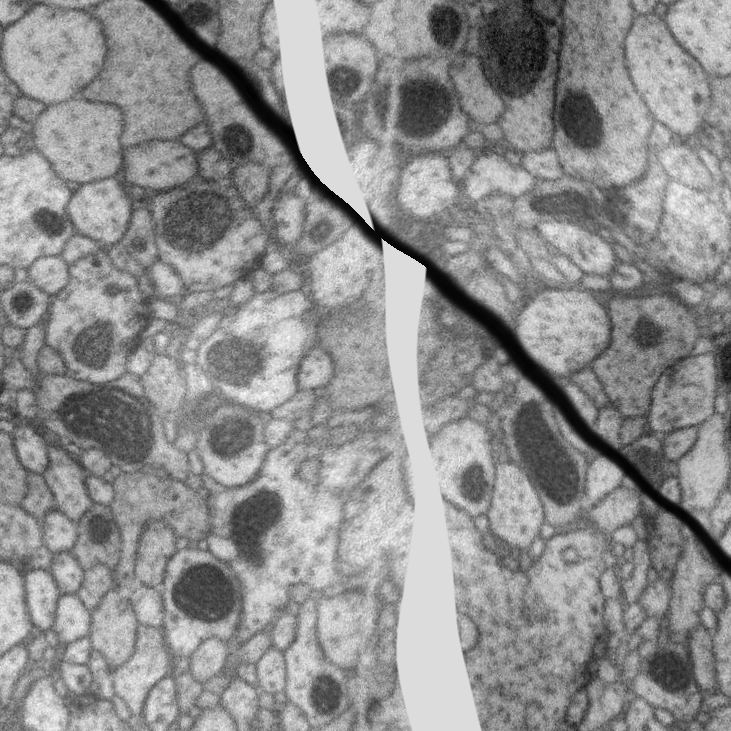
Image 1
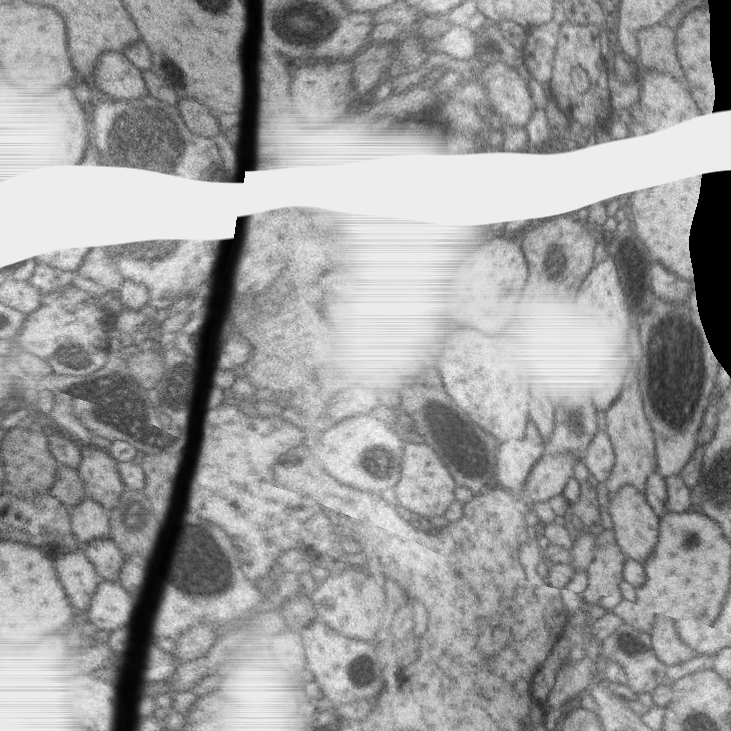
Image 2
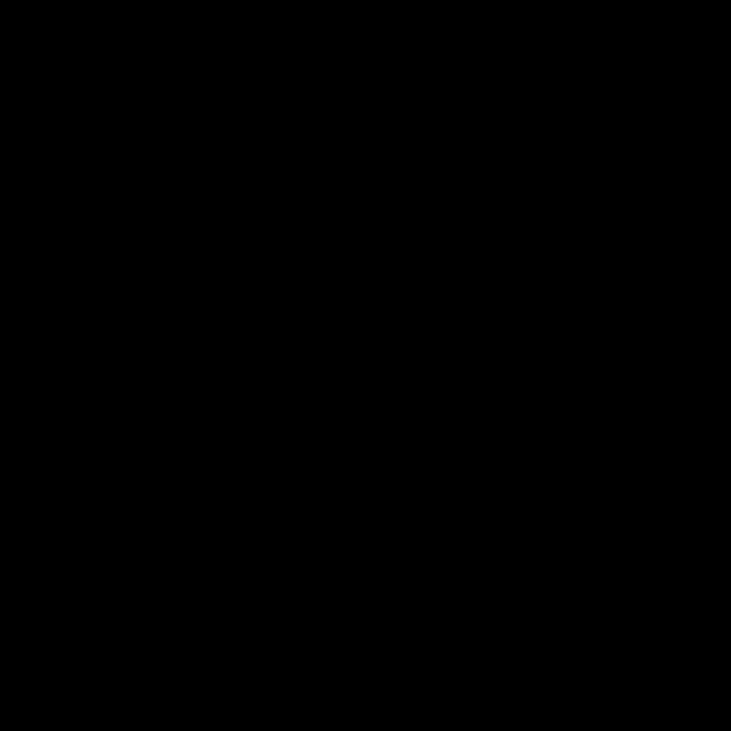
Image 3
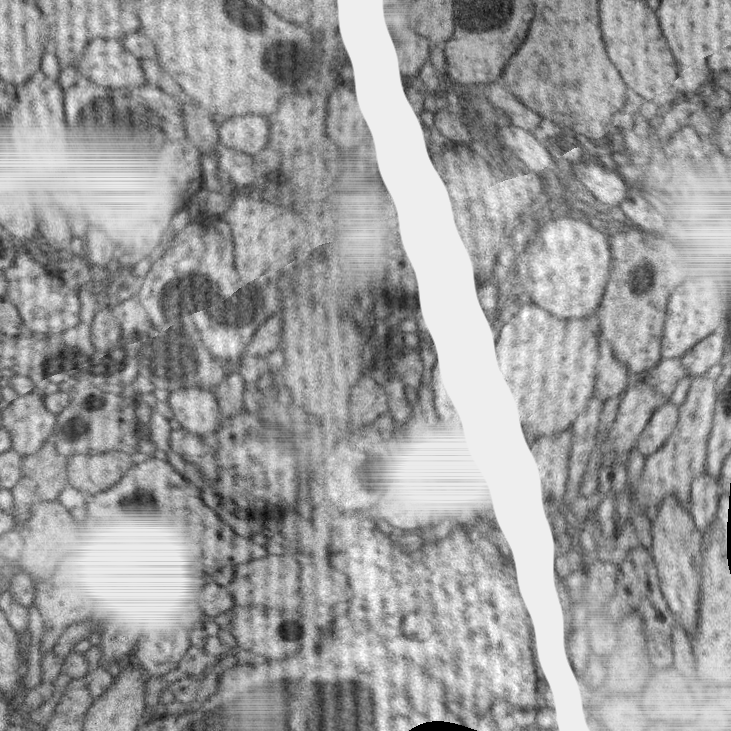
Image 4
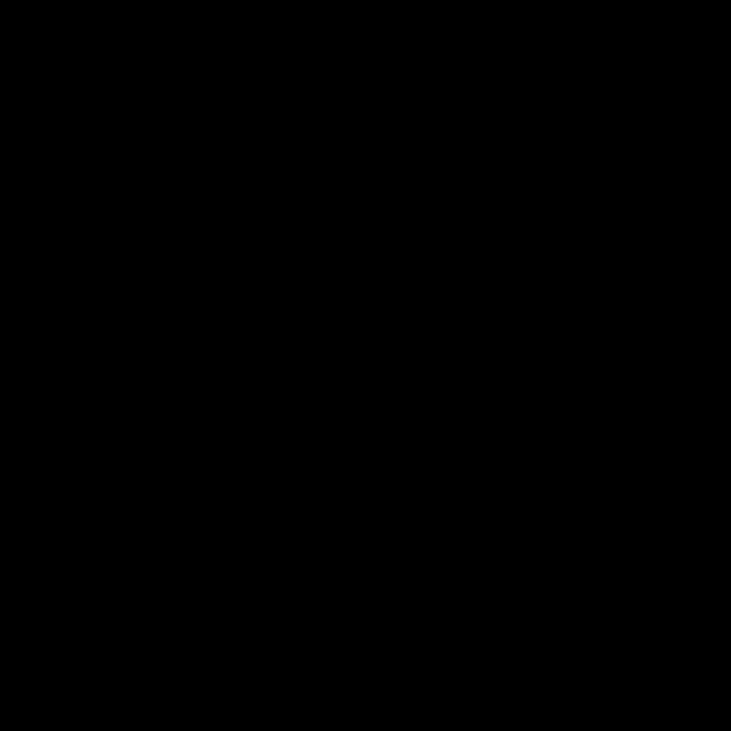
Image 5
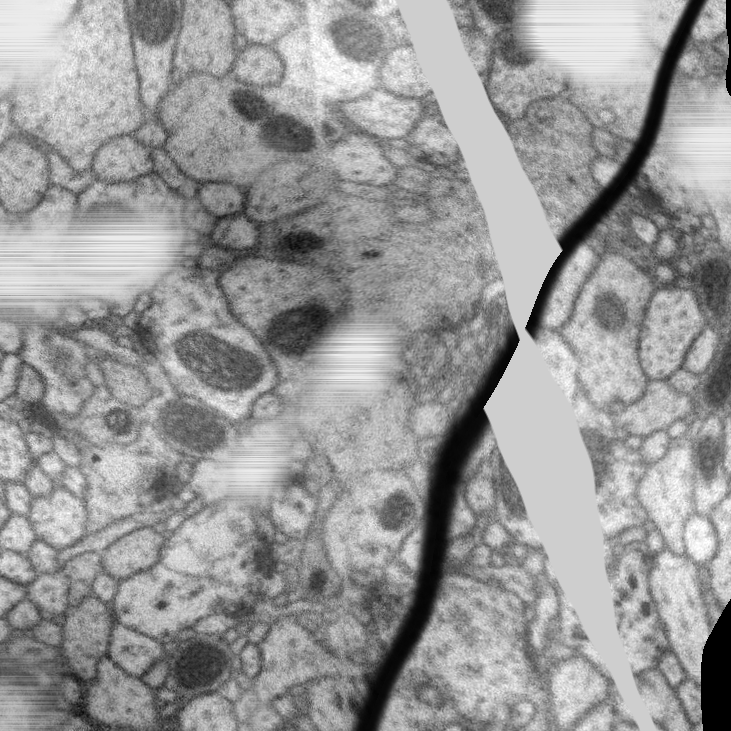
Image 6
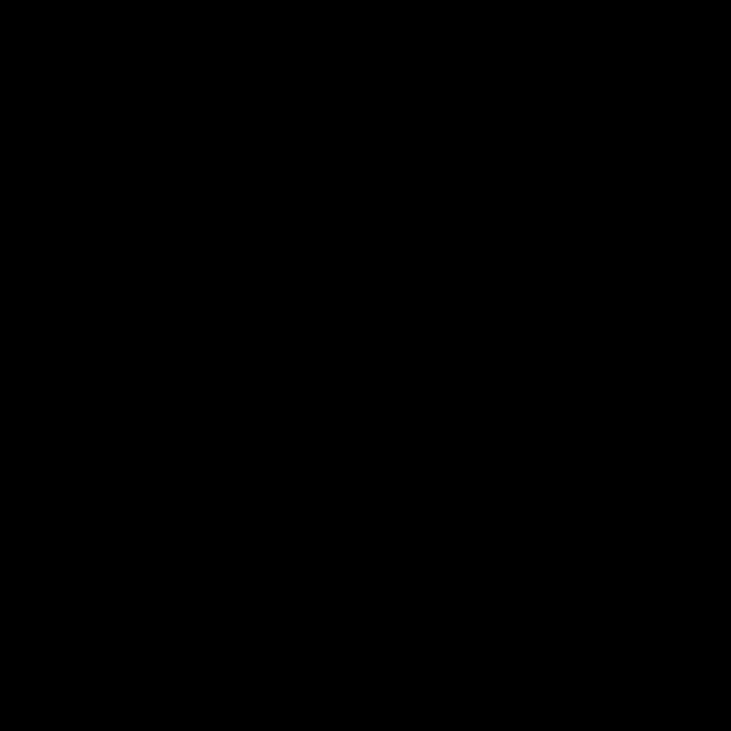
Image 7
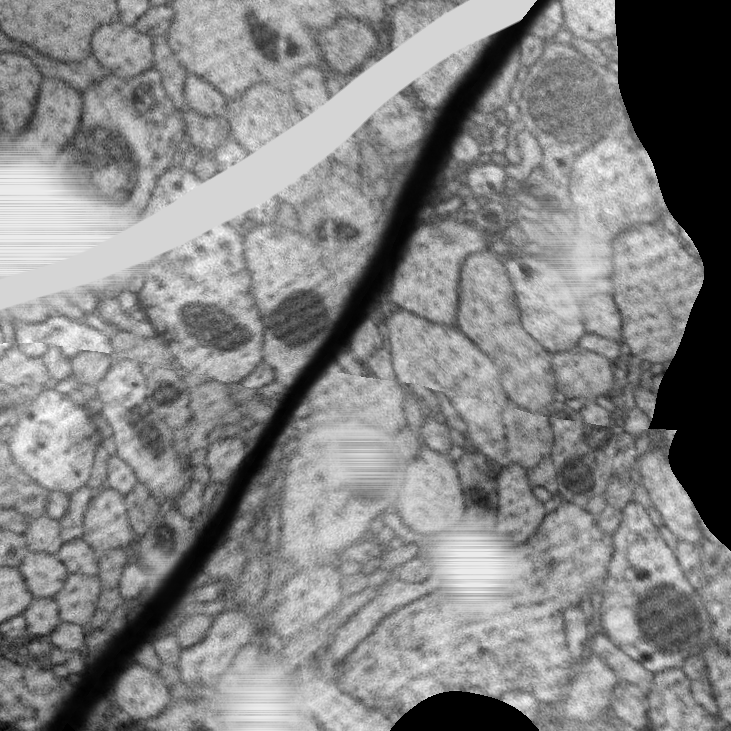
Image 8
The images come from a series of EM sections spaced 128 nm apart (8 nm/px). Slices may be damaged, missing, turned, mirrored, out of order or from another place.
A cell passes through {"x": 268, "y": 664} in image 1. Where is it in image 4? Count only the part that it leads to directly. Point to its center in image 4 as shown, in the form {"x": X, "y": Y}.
{"x": 214, "y": 601}

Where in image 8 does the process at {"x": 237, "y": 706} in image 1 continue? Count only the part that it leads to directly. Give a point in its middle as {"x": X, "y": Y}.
{"x": 141, "y": 691}

